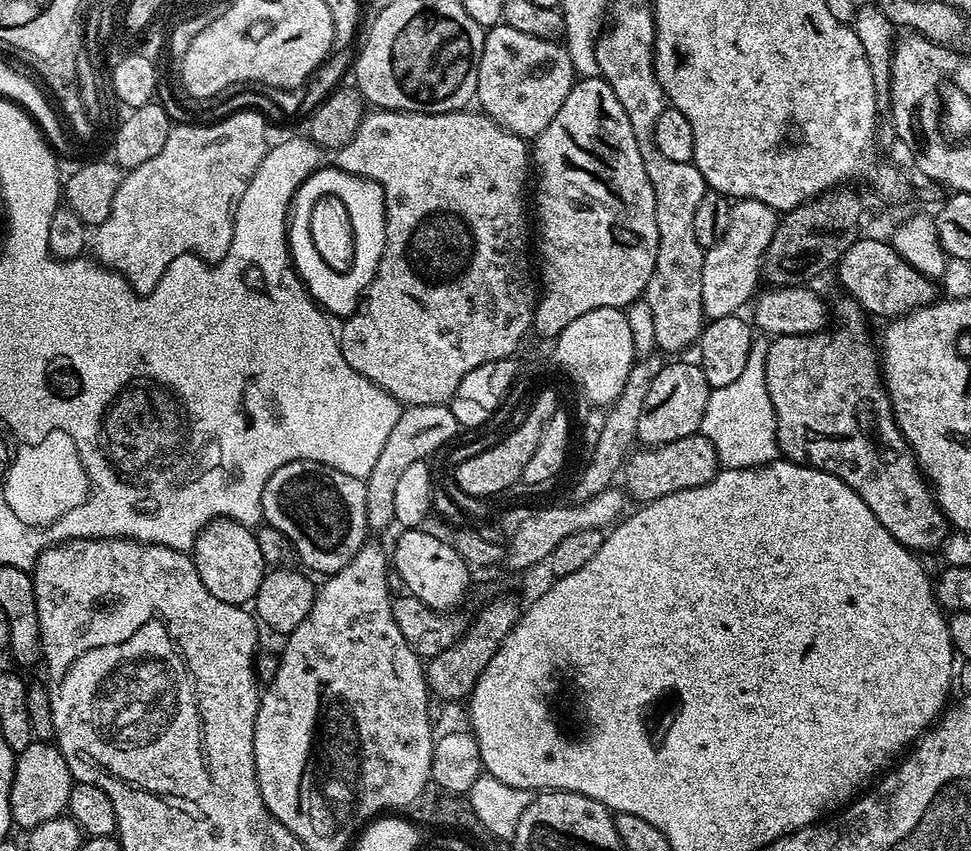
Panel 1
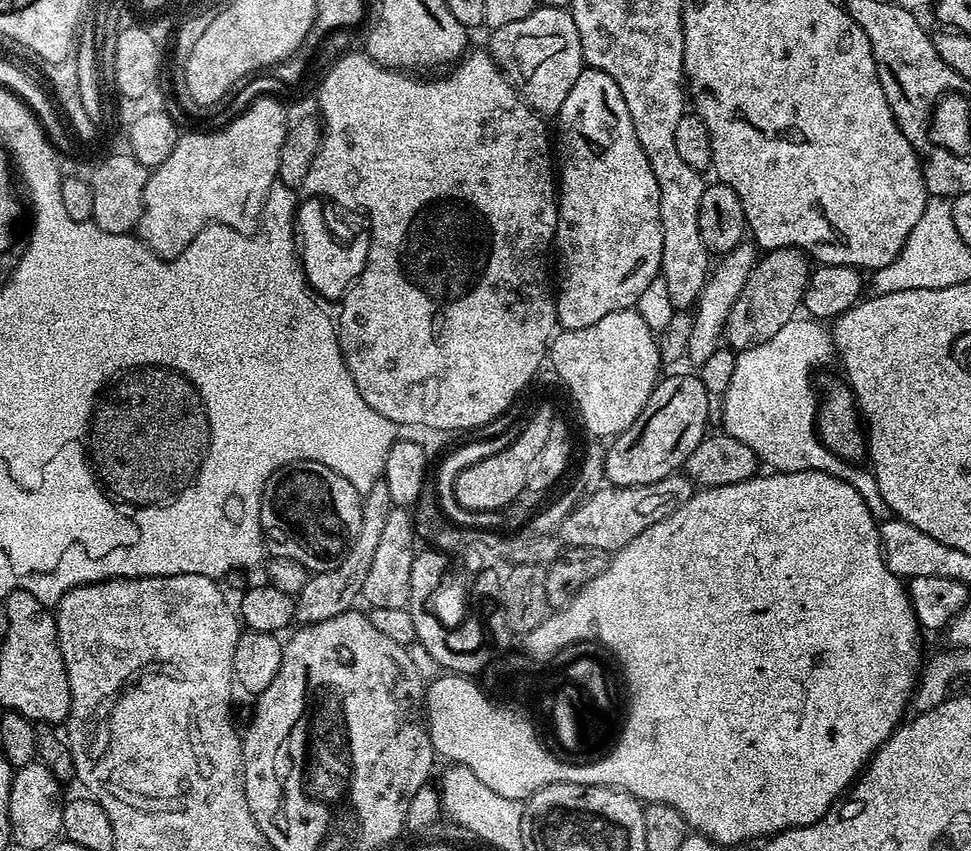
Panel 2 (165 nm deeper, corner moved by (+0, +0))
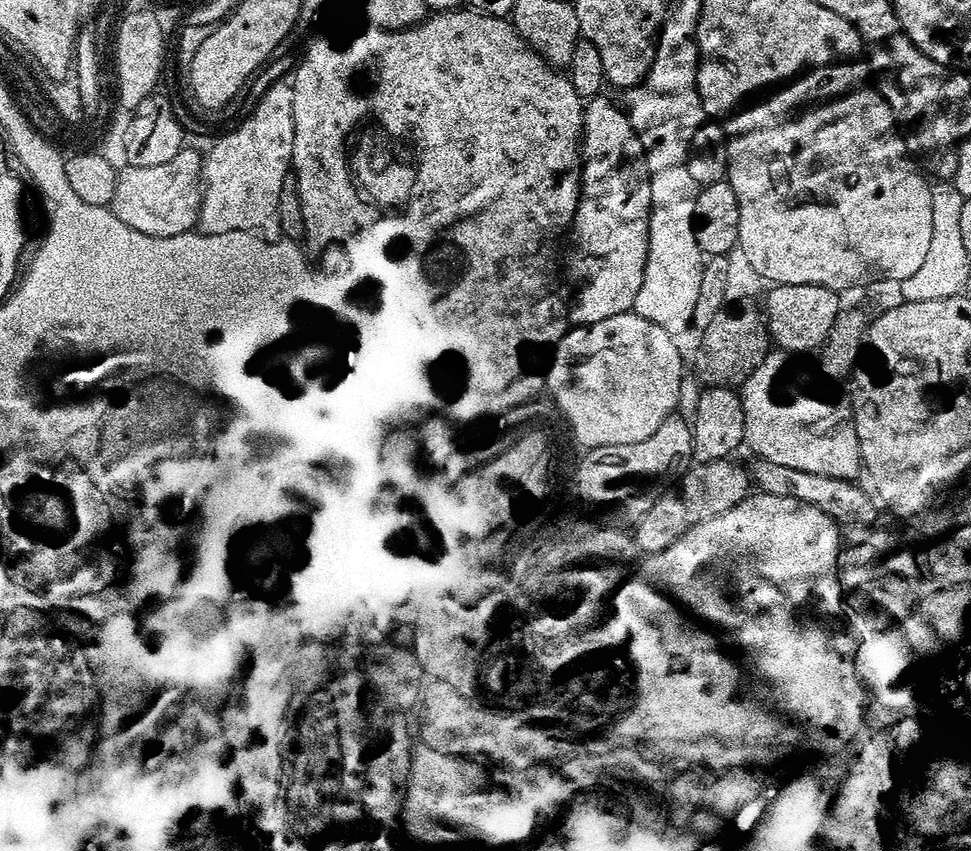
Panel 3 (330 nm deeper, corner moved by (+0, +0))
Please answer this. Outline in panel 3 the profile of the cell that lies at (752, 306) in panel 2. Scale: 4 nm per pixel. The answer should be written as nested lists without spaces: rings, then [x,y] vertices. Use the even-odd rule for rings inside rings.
[[[759,307],[720,312],[699,335],[700,353],[694,368],[699,379],[708,386],[743,385],[745,378],[770,354],[768,326]]]

